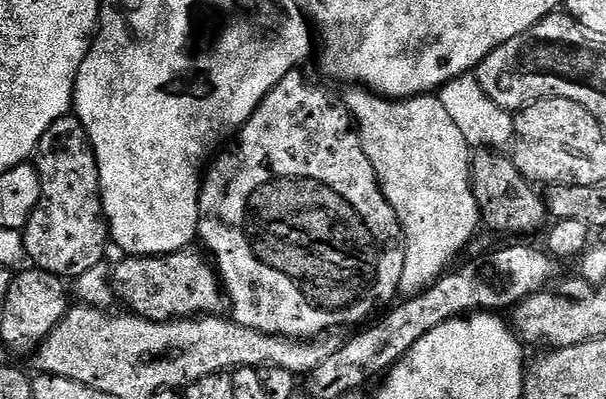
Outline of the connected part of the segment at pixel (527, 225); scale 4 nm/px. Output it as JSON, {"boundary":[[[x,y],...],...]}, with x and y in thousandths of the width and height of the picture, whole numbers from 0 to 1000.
{"boundary":[[[787,381],[777,396],[777,464],[781,496],[787,506],[790,556],[795,569],[815,576],[820,586],[880,586],[884,576],[898,579],[903,566],[903,529],[891,484],[884,486],[881,469],[858,444],[838,404],[818,396],[807,381]]]}

